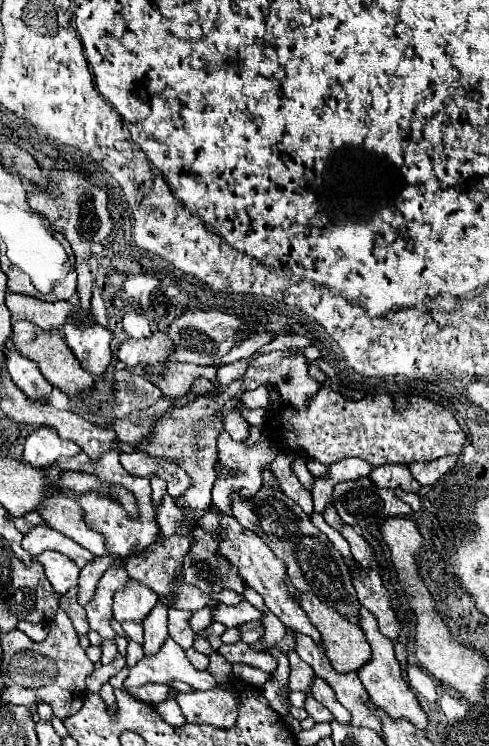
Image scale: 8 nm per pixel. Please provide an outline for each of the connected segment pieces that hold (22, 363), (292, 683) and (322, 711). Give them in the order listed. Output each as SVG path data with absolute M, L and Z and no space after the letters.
M7 350L7 364L5 364L11 380L17 384L17 388L21 392L25 392L25 396L33 402L47 402L53 386L41 376L39 368L35 366L35 362L23 358L21 354L17 354L15 350Z
M295 650L287 652L287 658L291 662L291 674L289 674L289 690L303 690L309 692L309 684L313 680L313 672L311 666L303 664L303 660L299 660Z
M309 694L307 700L305 700L305 710L307 710L307 714L309 714L315 722L331 722L331 720L333 720L331 712L329 712L323 704L319 704L311 694Z

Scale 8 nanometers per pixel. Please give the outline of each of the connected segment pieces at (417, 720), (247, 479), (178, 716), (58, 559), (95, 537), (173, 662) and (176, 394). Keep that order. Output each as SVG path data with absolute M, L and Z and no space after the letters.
M365 606L359 608L359 626L361 626L361 630L363 630L363 634L365 634L367 642L369 642L369 646L371 646L371 658L369 658L369 662L365 666L359 668L357 674L359 674L365 690L369 692L371 700L379 708L383 708L387 714L391 714L391 718L407 718L415 726L425 730L427 728L427 716L421 710L415 694L409 690L407 682L401 676L401 668L399 668L399 664L395 660L395 654L393 654L393 642L379 632L379 628L375 624L375 616L371 616L371 612Z
M221 432L217 450L219 450L217 462L219 462L221 466L227 466L227 468L233 468L233 470L239 470L239 472L241 472L239 476L229 476L229 478L219 476L219 478L215 480L215 486L213 486L213 504L215 504L219 510L225 510L225 512L231 514L231 500L229 500L229 494L237 490L237 492L241 492L243 498L253 496L253 494L261 488L261 484L263 484L263 480L261 480L261 476L263 476L261 464L265 464L265 466L271 464L271 462L277 458L279 450L275 448L275 444L273 444L271 440L263 440L263 442L255 444L255 446L247 448L247 446L241 444L241 442L233 442L233 440L227 436L227 432Z
M171 688L171 690L173 690L173 692L169 694L169 698L165 698L165 700L157 706L157 712L159 712L161 718L163 718L165 722L169 722L171 726L181 726L181 724L185 724L185 718L183 718L183 714L181 714L181 710L179 710L177 700L175 700L177 690L175 690L175 688Z
M43 552L37 560L45 566L45 576L57 594L65 594L69 588L77 586L79 568L67 560L67 556L59 552Z
M51 492L51 496L39 508L39 514L47 520L47 526L55 528L57 532L63 532L71 540L87 548L91 554L109 556L105 536L87 526L85 514L75 498L65 496L61 492L57 496L57 492Z
M173 638L161 646L161 650L153 656L143 656L131 670L125 680L125 688L139 688L149 682L157 684L173 684L175 680L187 682L197 690L211 690L217 682L209 672L199 672L185 658L185 652Z
M171 362L167 364L167 370L161 376L147 376L155 386L161 388L165 396L171 398L181 398L191 390L193 378L203 376L211 382L217 382L217 368L215 366L195 366L195 364L181 364L181 362Z

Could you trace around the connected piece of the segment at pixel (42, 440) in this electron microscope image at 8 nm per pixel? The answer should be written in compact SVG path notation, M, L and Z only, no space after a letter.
M39 428L25 440L23 460L35 468L49 468L63 456L77 456L81 454L77 444L59 440L53 428Z

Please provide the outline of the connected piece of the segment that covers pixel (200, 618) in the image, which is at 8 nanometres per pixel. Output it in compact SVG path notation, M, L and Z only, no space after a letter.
M205 606L203 610L191 614L191 618L189 618L189 628L191 628L193 632L201 632L205 626L209 626L209 622L211 622L209 610L211 610L211 606Z

